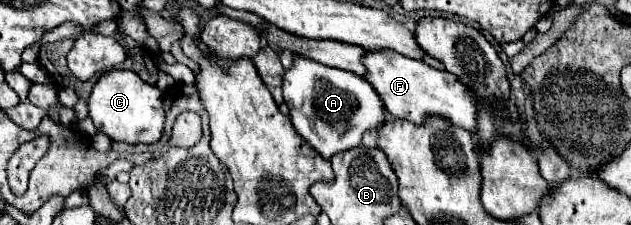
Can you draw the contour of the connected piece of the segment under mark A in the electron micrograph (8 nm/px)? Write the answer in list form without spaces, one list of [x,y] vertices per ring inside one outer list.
[[[295,56],[293,68],[283,76],[283,96],[293,128],[325,160],[359,146],[365,130],[377,130],[385,122],[385,106],[371,84],[357,74],[329,68],[307,58]]]

